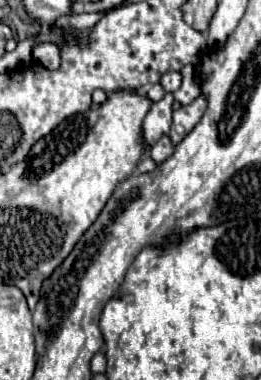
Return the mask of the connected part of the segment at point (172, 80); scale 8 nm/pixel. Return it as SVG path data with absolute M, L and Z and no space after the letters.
M167 72L167 74L163 74L161 84L163 84L165 92L175 92L179 88L179 84L181 84L181 78L183 76L179 72Z

